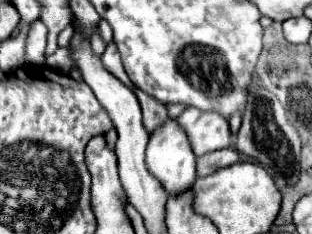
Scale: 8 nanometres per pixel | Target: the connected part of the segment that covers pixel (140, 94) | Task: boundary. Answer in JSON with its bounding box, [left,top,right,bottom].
[134,87,168,131]

